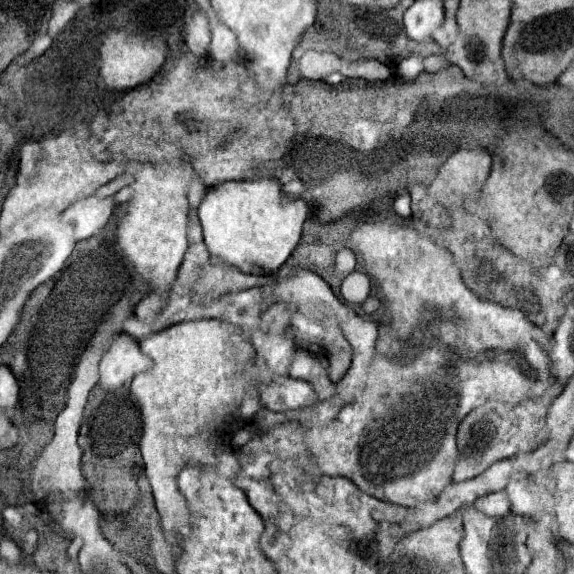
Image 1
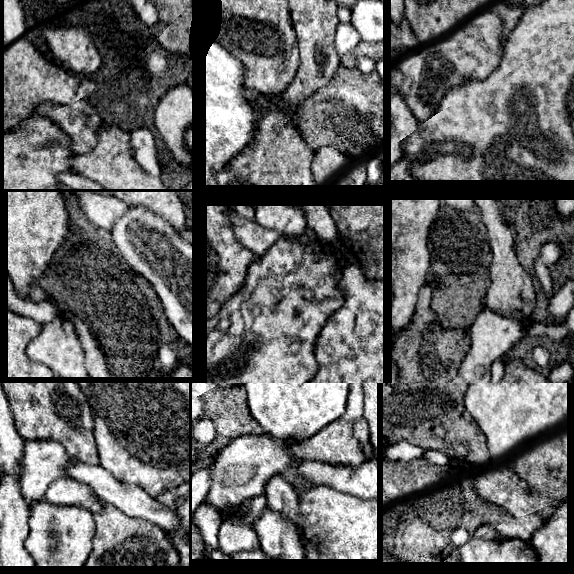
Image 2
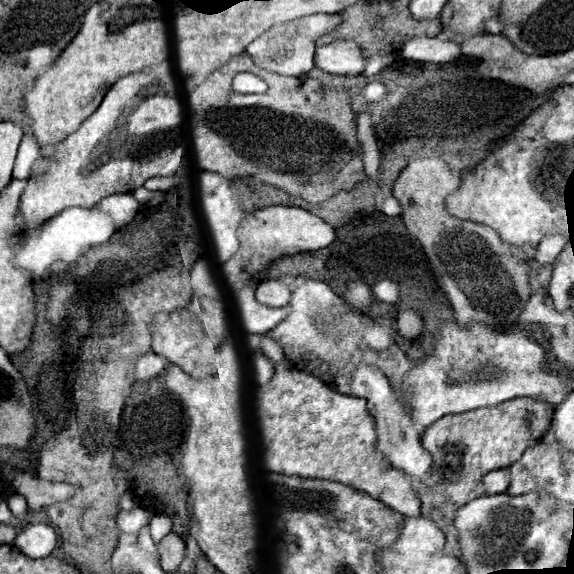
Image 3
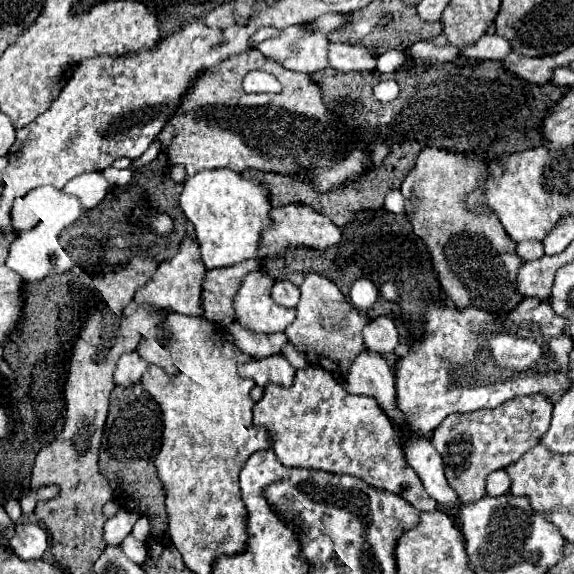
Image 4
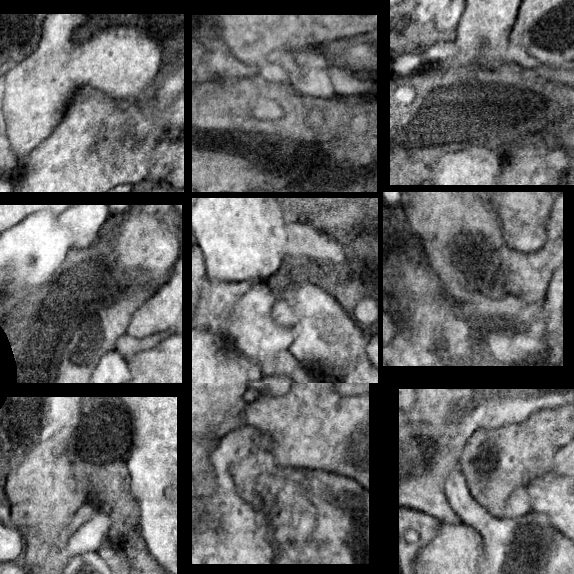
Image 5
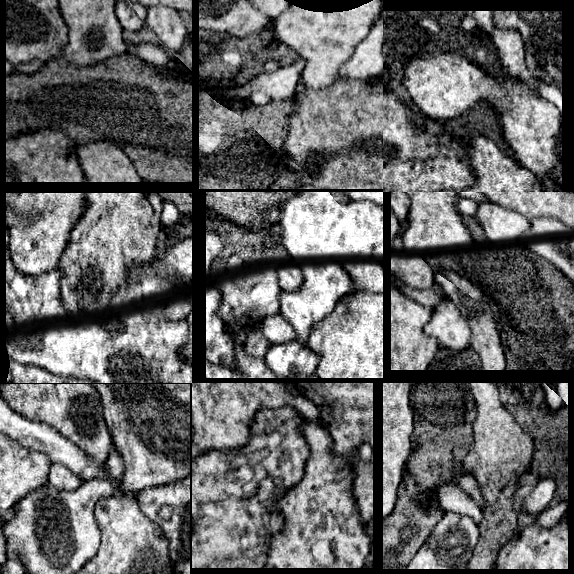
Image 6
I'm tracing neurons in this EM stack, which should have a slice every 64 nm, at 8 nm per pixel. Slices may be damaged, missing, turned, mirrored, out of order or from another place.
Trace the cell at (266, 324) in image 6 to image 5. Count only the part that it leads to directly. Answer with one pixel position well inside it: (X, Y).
(286, 365)

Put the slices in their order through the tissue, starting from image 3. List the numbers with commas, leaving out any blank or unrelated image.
3, 4, 5, 6, 1, 2

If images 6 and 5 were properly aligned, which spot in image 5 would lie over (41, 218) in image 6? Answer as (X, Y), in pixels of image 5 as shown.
(518, 200)

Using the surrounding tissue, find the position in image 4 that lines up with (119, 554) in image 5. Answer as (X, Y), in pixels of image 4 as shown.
(144, 552)

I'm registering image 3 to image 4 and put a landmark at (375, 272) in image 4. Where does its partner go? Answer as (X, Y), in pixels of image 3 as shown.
(370, 272)

